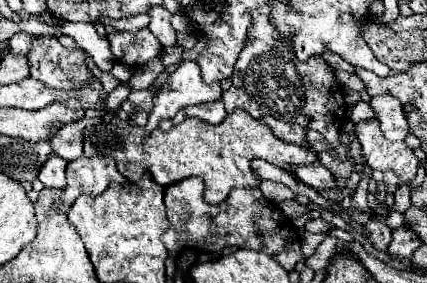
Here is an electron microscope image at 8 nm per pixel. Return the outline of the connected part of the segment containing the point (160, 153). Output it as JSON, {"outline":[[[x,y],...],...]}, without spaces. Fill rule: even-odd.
{"outline":[[[235,109],[235,113],[227,115],[225,121],[221,121],[219,125],[207,125],[197,117],[187,117],[183,123],[171,127],[169,131],[155,129],[151,135],[147,135],[145,129],[139,125],[127,125],[127,133],[125,129],[107,123],[91,125],[83,131],[83,153],[111,153],[111,157],[117,161],[119,173],[123,177],[133,177],[129,179],[133,183],[139,181],[147,169],[163,187],[181,181],[183,177],[197,175],[205,181],[207,189],[203,199],[207,203],[221,203],[235,187],[257,187],[259,179],[251,171],[251,159],[267,159],[269,163],[279,165],[287,171],[291,171],[293,165],[317,161],[317,155],[313,151],[277,139],[261,119],[251,119],[251,115],[243,113],[243,109]]]}

